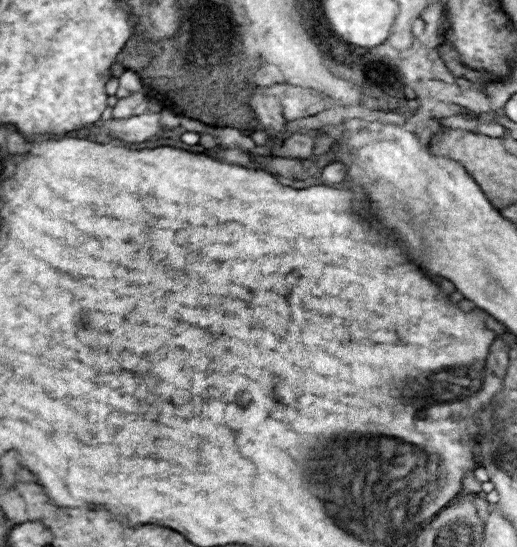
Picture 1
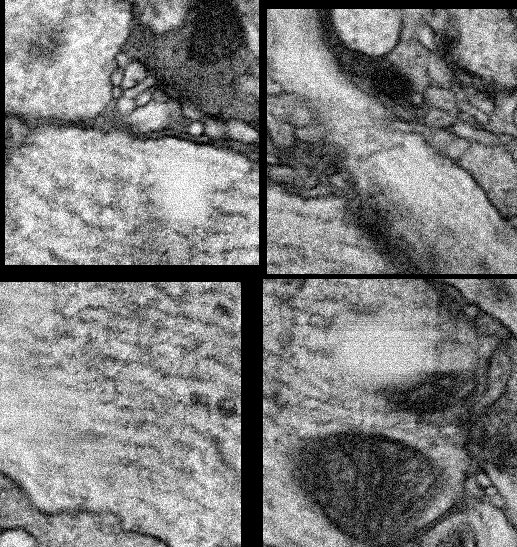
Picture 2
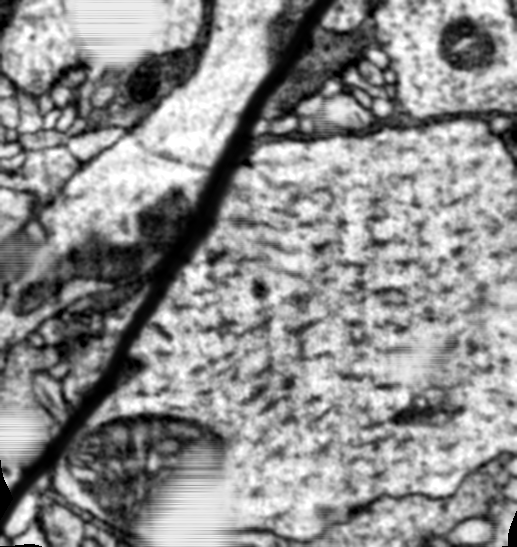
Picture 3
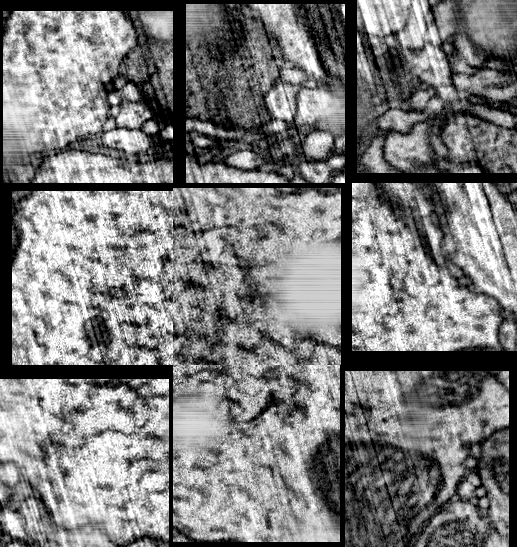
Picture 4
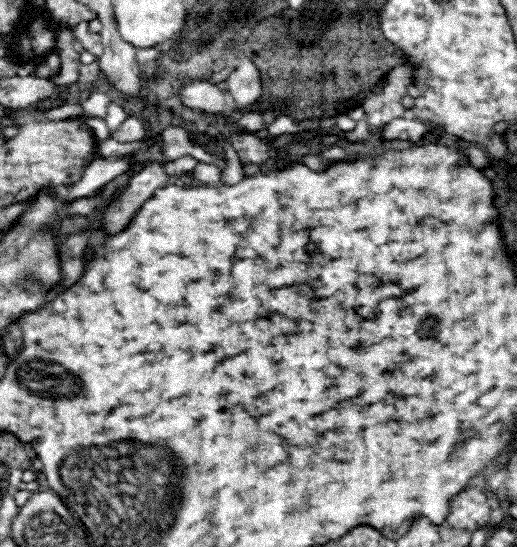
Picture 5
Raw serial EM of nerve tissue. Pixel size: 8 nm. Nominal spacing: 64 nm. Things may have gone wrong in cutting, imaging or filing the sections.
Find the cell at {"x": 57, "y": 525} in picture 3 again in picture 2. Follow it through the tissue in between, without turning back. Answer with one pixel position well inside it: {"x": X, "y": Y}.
{"x": 450, "y": 542}

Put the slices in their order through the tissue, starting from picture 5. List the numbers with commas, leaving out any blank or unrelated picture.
5, 4, 1, 2, 3

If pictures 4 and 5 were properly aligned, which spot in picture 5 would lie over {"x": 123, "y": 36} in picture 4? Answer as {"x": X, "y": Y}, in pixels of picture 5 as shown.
{"x": 395, "y": 25}

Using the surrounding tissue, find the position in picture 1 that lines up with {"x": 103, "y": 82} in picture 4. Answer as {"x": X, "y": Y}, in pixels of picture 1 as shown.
{"x": 101, "y": 71}

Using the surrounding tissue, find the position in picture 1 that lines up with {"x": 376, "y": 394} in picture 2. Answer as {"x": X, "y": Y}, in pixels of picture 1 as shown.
{"x": 372, "y": 389}

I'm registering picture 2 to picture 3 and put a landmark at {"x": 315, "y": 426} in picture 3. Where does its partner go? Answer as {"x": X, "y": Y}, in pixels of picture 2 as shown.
{"x": 171, "y": 442}

